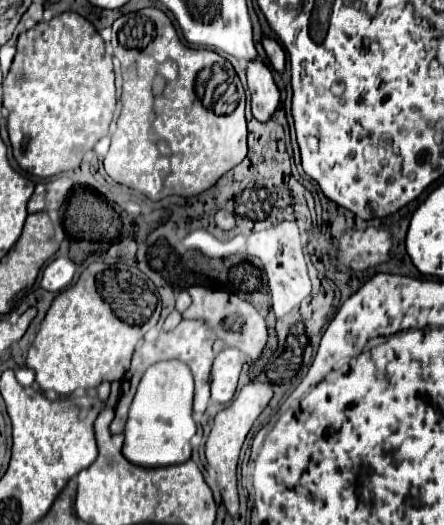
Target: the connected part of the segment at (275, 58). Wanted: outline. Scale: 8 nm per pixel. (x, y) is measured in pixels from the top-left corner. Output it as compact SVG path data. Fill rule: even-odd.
M263 37L261 43L263 43L263 49L265 49L271 65L273 65L279 73L283 73L283 69L285 69L285 59L283 59L283 49L281 49L281 45L279 45L275 39L271 39L271 37Z

